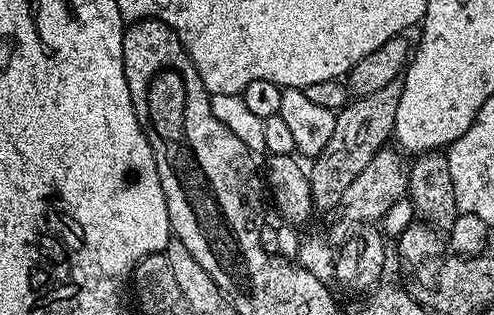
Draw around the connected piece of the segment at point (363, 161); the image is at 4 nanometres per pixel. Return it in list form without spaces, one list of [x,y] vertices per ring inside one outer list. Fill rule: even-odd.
[[[401,79],[391,81],[391,85],[383,85],[375,93],[356,96],[336,112],[335,130],[331,133],[331,141],[312,160],[313,169],[308,172],[311,197],[314,208],[336,208],[340,204],[343,193],[351,186],[351,181],[363,173],[381,148],[390,142],[395,125],[395,113],[399,110],[399,97],[403,83]]]

